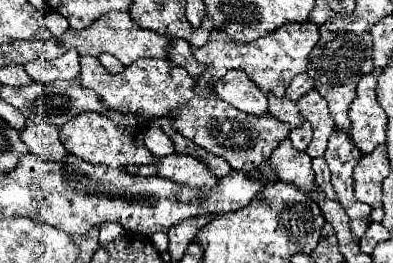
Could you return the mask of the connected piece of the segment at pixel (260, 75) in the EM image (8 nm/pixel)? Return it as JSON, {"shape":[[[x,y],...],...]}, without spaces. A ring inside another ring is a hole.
{"shape":[[[309,21],[307,23],[285,23],[277,31],[257,41],[251,41],[251,43],[235,43],[223,31],[213,31],[209,37],[209,43],[197,49],[193,55],[197,61],[207,65],[207,73],[213,73],[213,75],[217,73],[217,79],[221,79],[231,69],[245,71],[249,79],[265,95],[271,93],[271,95],[283,97],[291,79],[307,71],[307,57],[317,41],[319,41],[319,25],[309,23]]]}

